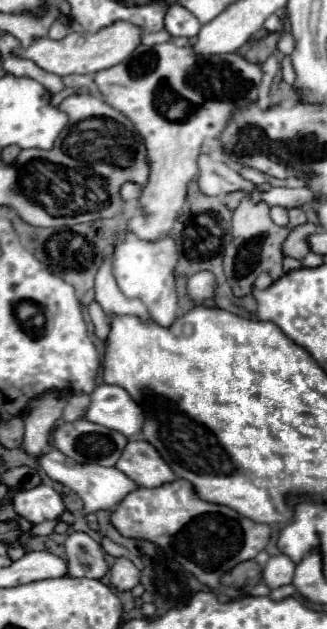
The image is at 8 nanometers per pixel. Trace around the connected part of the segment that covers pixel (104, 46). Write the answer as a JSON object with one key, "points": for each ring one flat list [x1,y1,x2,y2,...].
{"points":[[114,23,110,27,104,27,98,33,74,33,72,31,60,41,52,41,52,39,44,37,44,39,34,41,26,49,20,49,16,55,22,59,30,59,44,71,60,75,60,77,76,75,76,73,78,75,94,75,102,69,122,63,122,59,126,59,130,55,130,51,134,51,140,45,140,37,142,37,142,31,138,31,138,27,134,27,132,23]]}

